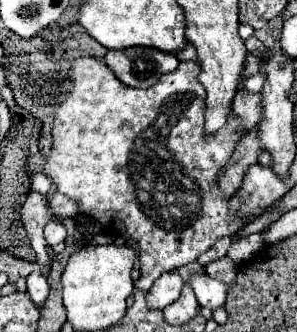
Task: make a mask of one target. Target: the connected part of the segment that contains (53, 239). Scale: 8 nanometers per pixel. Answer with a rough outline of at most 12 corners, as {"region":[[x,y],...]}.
{"region":[[50,220],[44,228],[48,246],[66,238],[62,222]]}

